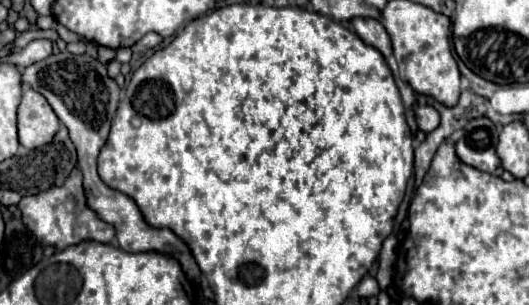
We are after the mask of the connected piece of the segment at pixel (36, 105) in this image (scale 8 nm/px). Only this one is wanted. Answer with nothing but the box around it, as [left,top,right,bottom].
[19,87,59,149]

